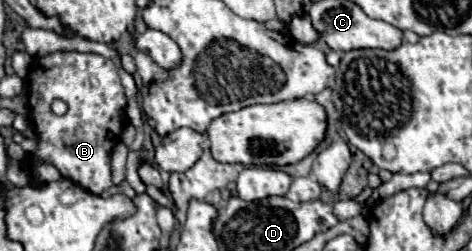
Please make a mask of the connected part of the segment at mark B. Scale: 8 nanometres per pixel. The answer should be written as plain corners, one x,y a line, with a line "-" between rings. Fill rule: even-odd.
52,52
46,58
34,62
26,82
26,100
30,106
30,122
38,134
38,148
22,160
24,168
30,172
32,184
42,184
36,178
34,168
48,162
60,170
60,174
74,184
82,186
92,194
102,194
112,186
110,178
110,156
120,142
122,130
126,126
126,98
124,88
118,82
116,66
100,54
84,52
-
54,98
68,104
64,116
56,116
50,110

